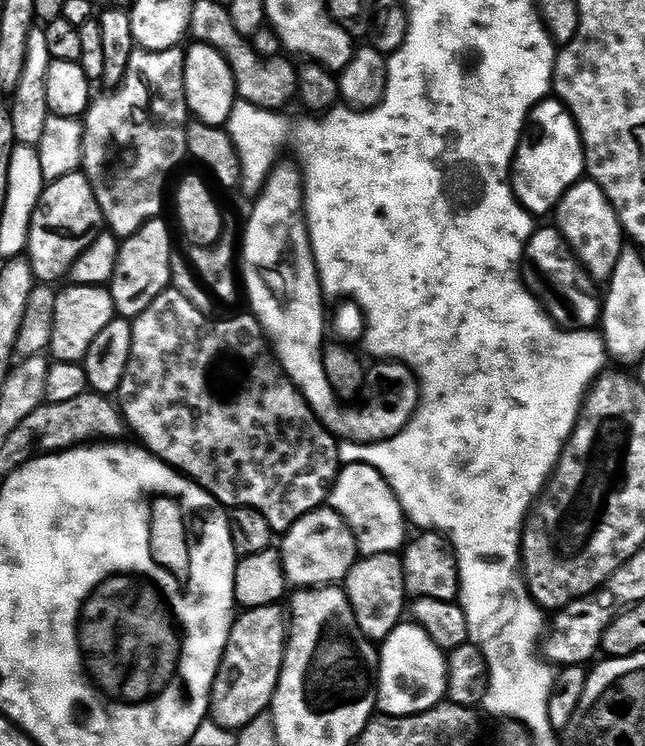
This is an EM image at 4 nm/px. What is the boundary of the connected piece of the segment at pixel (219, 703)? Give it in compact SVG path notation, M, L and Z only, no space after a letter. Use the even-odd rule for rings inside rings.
M270 604L237 615L212 687L210 720L217 729L241 730L271 709L286 647L286 614L279 608Z

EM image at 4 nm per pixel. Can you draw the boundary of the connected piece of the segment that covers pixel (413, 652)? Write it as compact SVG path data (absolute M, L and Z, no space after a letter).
M414 622L399 623L382 641L379 653L378 708L383 715L417 716L447 697L449 661L446 653L434 646L430 634Z

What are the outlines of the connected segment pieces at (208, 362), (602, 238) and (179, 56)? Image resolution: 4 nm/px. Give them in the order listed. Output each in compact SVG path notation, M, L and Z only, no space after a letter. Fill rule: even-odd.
M169 290L163 292L158 298L154 298L152 305L142 315L131 321L131 325L132 349L129 352L124 376L121 378L118 407L127 427L131 431L133 428L140 435L139 443L153 456L157 456L158 459L176 469L180 475L187 476L198 487L204 488L212 495L213 500L224 505L225 509L253 508L258 510L258 514L262 514L262 518L270 522L272 531L276 534L285 534L300 518L321 507L329 499L332 485L336 482L336 475L340 473L342 467L339 448L341 445L337 437L333 436L323 424L246 424L246 422L240 424L240 392L244 390L250 374L256 372L256 363L258 360L264 360L264 352L269 348L264 329L260 327L255 316L245 314L245 316L232 316L229 320L208 321L182 293Z
M582 178L560 199L554 209L555 227L566 238L572 247L576 259L584 266L584 271L597 282L607 282L612 279L618 266L618 258L626 251L626 233L620 227L616 210L606 198L606 194L592 180Z
M179 47L171 48L170 50L162 50L161 52L145 52L138 50L130 58L129 73L134 77L137 76L140 80L149 80L152 84L144 84L141 88L136 88L132 92L132 96L136 100L128 100L121 108L116 108L116 104L112 100L97 99L95 103L89 107L86 115L83 117L82 123L84 126L84 159L82 161L82 171L85 176L96 176L104 178L104 180L96 180L92 183L94 194L98 198L98 206L104 215L105 225L110 229L113 236L117 238L127 238L138 231L143 224L157 219L161 215L160 212L164 208L164 183L168 180L168 175L175 170L180 164L180 159L185 159L188 150L188 125L190 123L190 113L188 110L188 99L184 93L184 58L185 53Z

